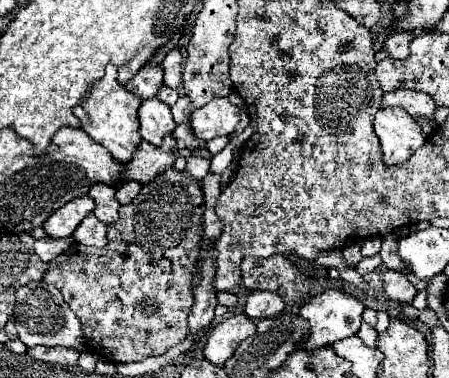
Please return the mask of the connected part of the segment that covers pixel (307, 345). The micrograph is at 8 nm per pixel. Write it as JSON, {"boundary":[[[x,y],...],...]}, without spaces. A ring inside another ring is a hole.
{"boundary":[[[327,289],[325,293],[321,295],[315,295],[311,297],[311,301],[307,301],[305,305],[301,305],[299,309],[299,317],[303,317],[307,323],[309,323],[309,335],[299,341],[295,345],[295,349],[303,349],[303,351],[313,351],[313,349],[319,349],[319,347],[325,347],[325,345],[331,345],[339,339],[345,339],[345,337],[351,337],[359,331],[359,325],[361,325],[361,313],[363,313],[363,305],[353,297],[353,295],[347,295],[339,289]]]}

